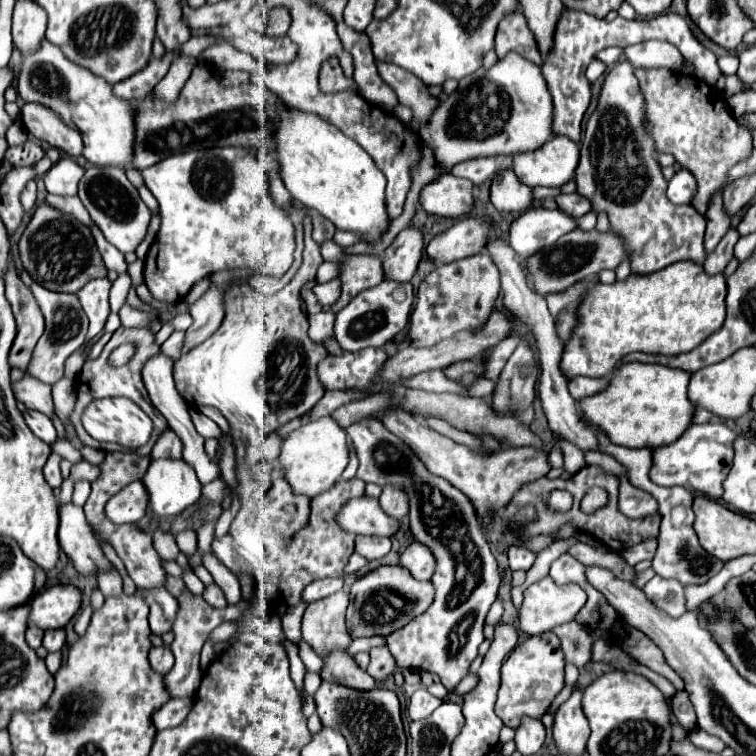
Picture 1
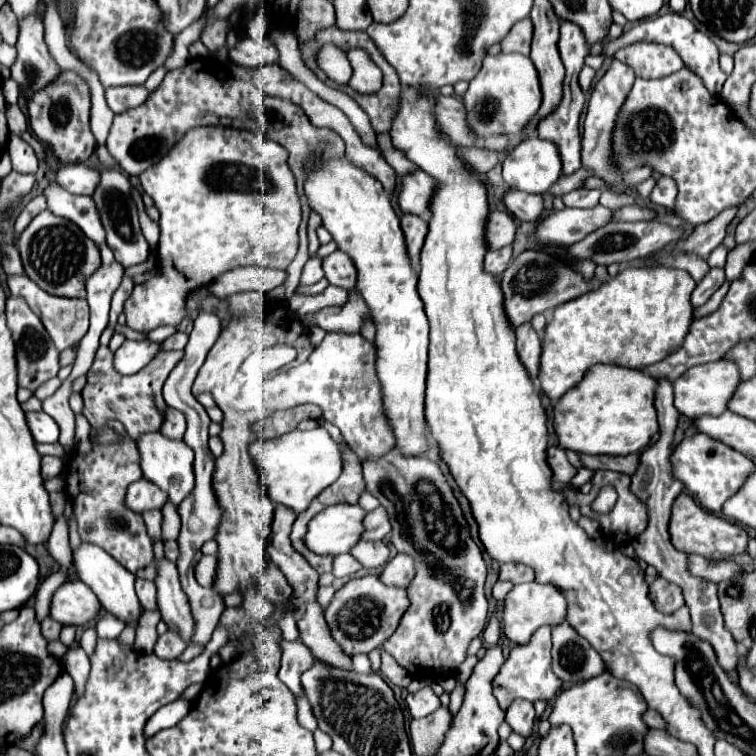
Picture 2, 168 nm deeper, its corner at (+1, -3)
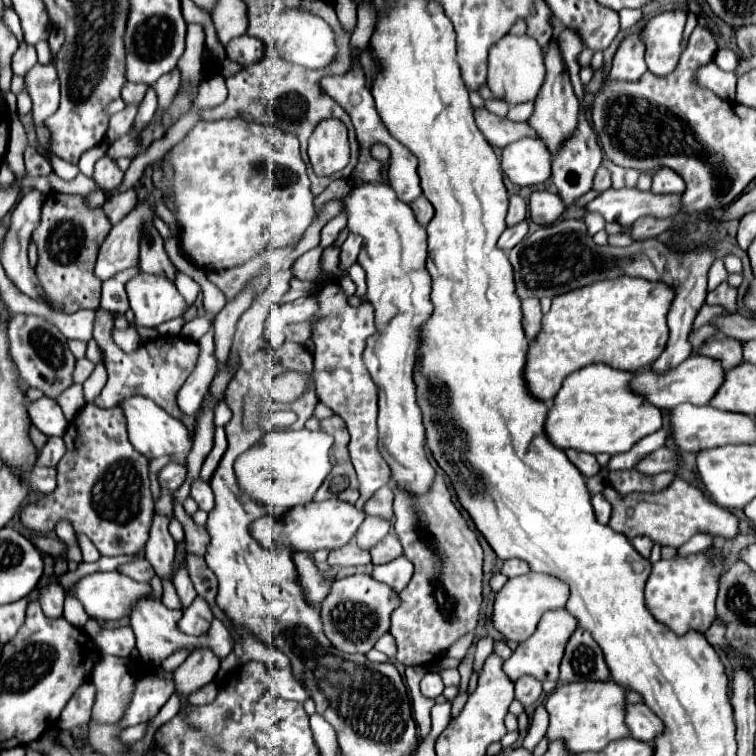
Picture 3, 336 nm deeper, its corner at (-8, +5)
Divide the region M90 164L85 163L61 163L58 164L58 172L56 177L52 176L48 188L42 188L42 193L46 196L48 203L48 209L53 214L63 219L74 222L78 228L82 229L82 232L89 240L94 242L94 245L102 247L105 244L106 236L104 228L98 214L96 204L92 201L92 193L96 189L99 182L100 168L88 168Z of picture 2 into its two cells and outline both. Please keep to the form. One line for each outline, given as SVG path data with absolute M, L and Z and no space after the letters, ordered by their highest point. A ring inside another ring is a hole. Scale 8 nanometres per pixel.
M61 163L58 164L56 177L51 180L60 188L66 189L74 195L91 196L99 182L100 168L88 168L90 164L85 163Z
M50 180L48 188L42 188L46 196L48 209L53 214L63 219L74 222L78 228L94 245L102 247L105 244L106 236L98 214L96 204L88 195L74 195L66 189L60 188L53 180Z

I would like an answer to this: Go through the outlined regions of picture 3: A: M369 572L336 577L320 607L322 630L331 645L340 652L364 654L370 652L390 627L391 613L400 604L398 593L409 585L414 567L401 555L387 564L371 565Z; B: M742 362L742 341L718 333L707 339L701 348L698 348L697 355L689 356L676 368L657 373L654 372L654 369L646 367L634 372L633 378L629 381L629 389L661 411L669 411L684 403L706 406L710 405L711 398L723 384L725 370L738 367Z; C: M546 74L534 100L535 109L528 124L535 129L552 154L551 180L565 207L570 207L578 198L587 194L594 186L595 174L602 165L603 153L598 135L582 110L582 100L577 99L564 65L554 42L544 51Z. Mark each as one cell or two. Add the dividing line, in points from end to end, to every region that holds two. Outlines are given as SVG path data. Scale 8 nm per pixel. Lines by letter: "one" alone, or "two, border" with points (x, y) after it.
A: two, border (368, 574), (386, 583), (397, 593)
B: two, border (697, 355), (704, 354), (716, 359), (724, 370)
C: two, border (581, 109), (577, 117), (577, 127), (558, 148), (553, 157)

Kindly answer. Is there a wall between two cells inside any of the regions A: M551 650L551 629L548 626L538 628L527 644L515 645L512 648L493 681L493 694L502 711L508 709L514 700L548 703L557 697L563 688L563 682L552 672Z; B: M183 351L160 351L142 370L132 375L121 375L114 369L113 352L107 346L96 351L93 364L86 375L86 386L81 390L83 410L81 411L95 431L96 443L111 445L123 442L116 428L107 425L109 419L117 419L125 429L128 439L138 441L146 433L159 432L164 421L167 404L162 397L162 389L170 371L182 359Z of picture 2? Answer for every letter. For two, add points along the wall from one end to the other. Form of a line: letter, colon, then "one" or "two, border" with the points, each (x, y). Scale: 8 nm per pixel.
A: one
B: one

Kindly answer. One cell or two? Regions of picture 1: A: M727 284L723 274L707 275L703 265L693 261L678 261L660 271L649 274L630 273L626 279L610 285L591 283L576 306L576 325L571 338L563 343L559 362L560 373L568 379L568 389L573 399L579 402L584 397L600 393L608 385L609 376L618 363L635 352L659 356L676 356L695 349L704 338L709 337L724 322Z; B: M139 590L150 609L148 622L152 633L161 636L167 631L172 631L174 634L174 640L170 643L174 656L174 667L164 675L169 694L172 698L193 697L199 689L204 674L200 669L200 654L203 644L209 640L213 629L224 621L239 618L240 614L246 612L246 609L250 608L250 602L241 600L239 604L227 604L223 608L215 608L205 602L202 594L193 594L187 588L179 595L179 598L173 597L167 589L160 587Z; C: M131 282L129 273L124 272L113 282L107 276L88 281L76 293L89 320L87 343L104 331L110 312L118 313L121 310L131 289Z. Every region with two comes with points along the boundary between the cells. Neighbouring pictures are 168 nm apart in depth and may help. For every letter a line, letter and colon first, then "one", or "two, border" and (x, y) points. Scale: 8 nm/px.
A: two, border (608, 378), (579, 375), (568, 380)
B: two, border (177, 598), (176, 603), (178, 606), (175, 616), (171, 621), (171, 630)
C: two, border (112, 282), (109, 289), (110, 311)

